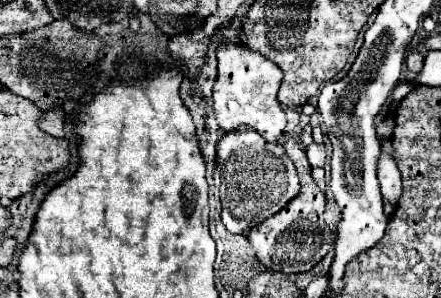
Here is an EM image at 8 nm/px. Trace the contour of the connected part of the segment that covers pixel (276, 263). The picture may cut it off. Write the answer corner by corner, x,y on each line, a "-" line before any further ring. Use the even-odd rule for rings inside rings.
287,139
283,147
285,147
287,157
295,163
299,183
301,183
301,193
293,201
289,201
289,205
285,205
285,209
281,209
281,213
275,213
261,225
253,227
249,231
247,239
249,239
251,247
255,249
259,263
265,265
267,271
293,275
293,273
309,271
327,255
327,251
333,245
333,231
327,227
327,223
323,219
327,201
325,201
325,193
315,185
315,181
311,177
311,165
307,161
305,147
297,139

